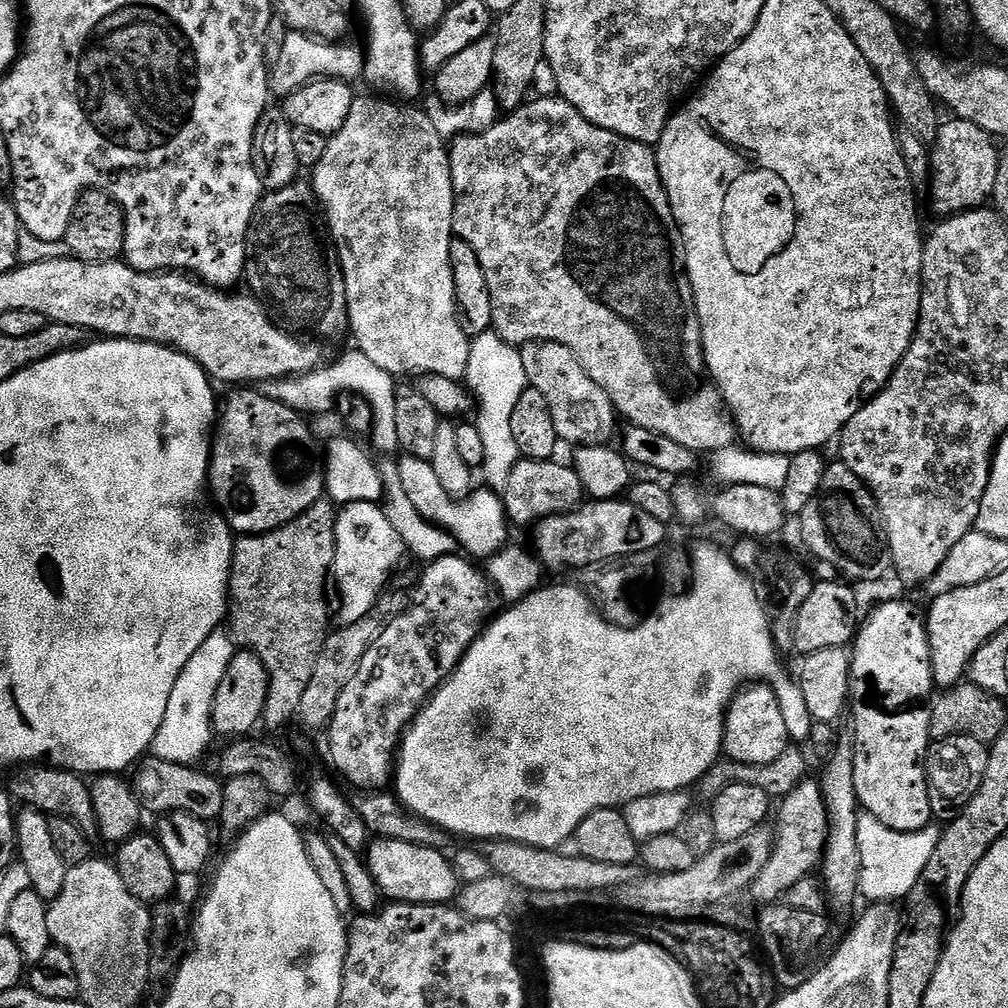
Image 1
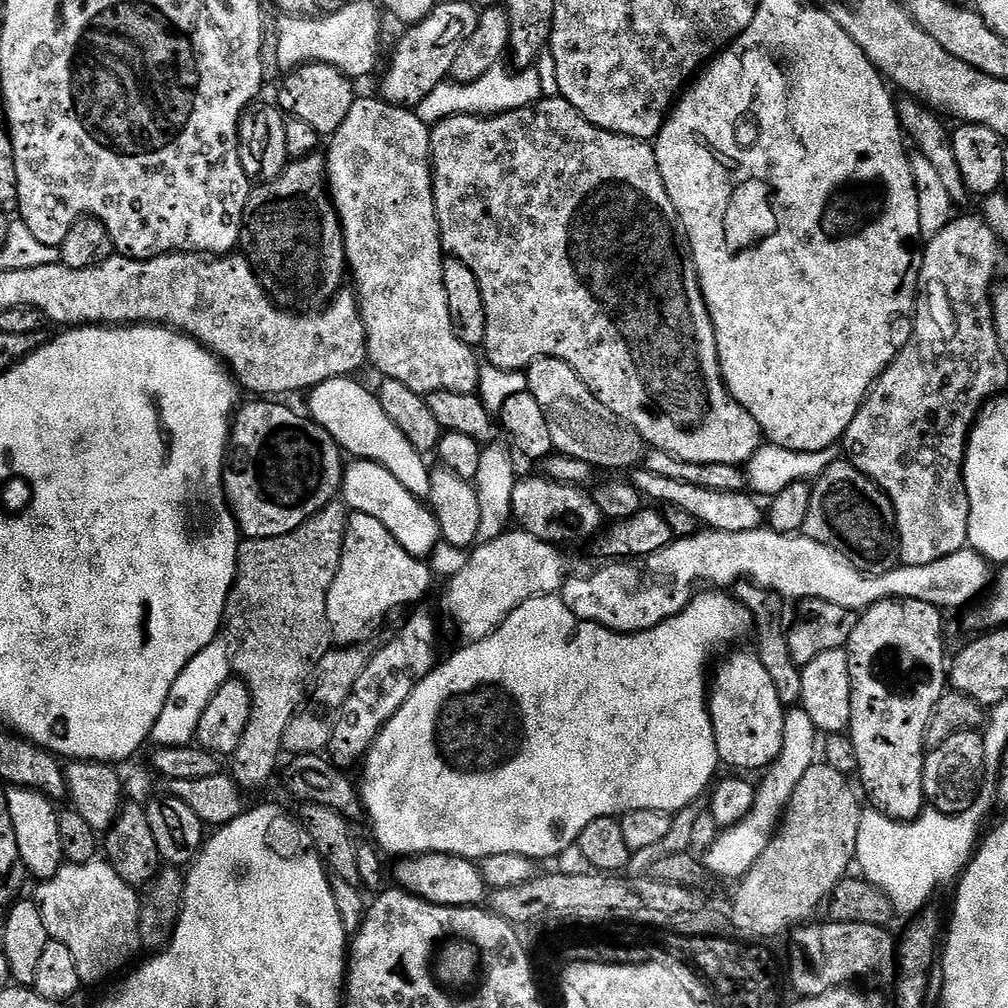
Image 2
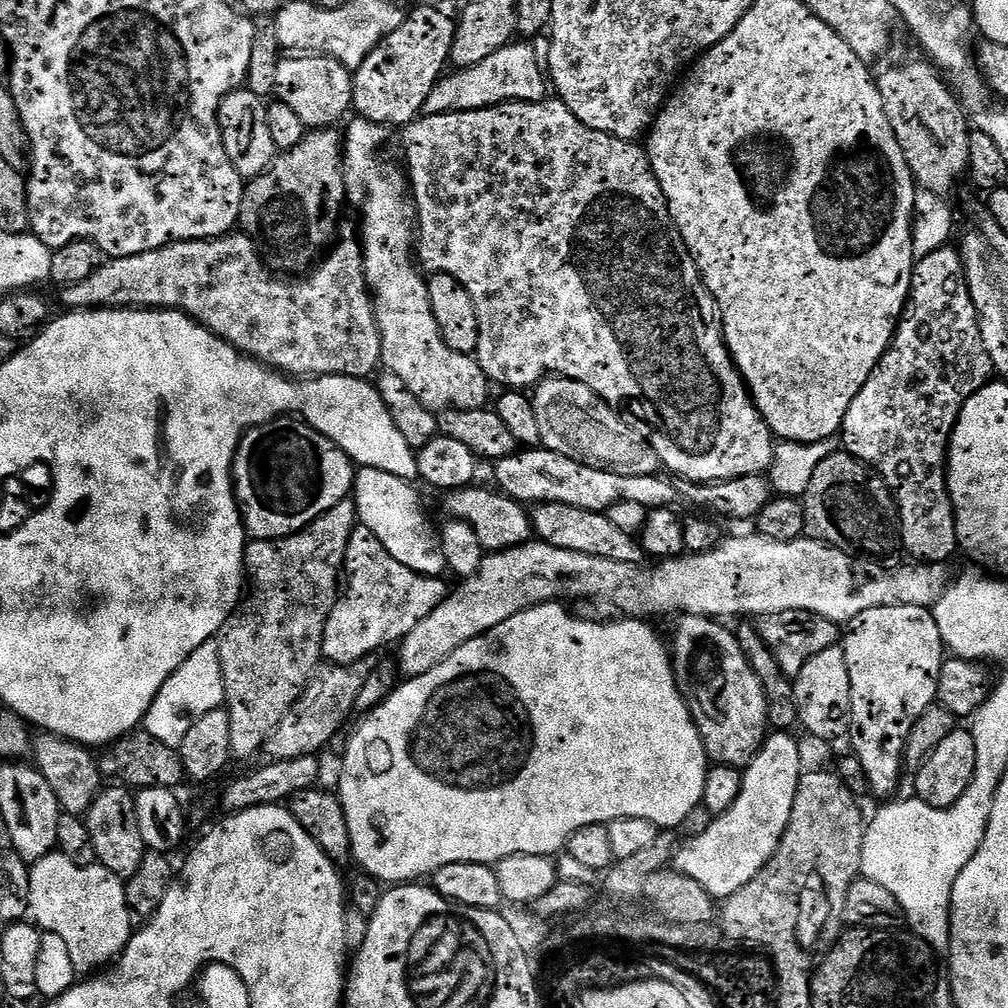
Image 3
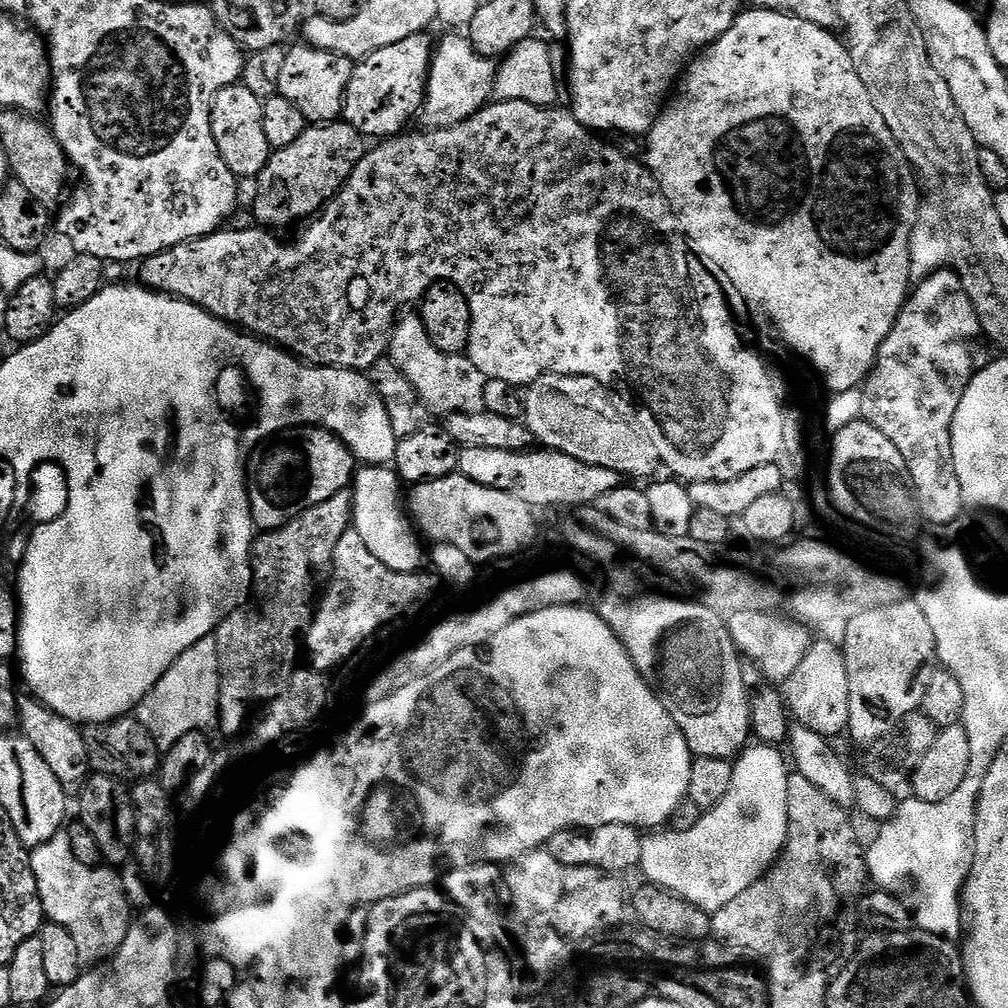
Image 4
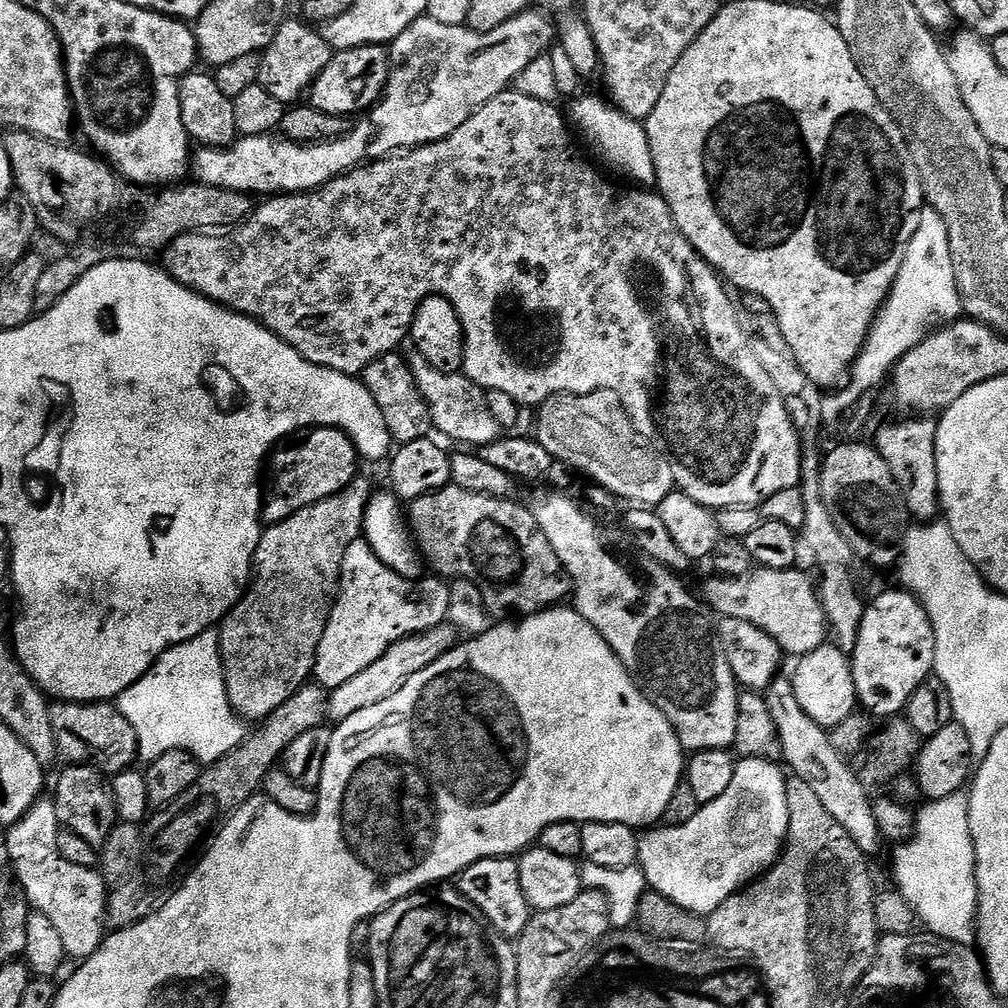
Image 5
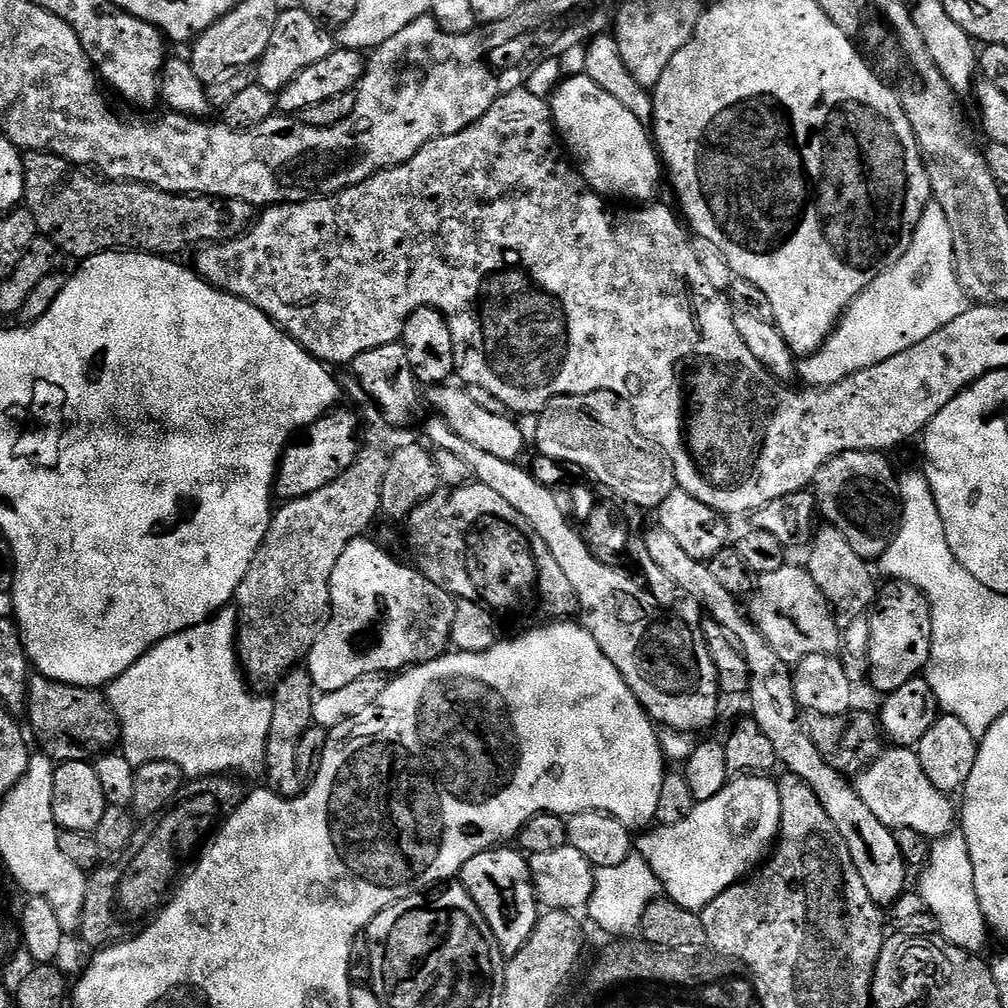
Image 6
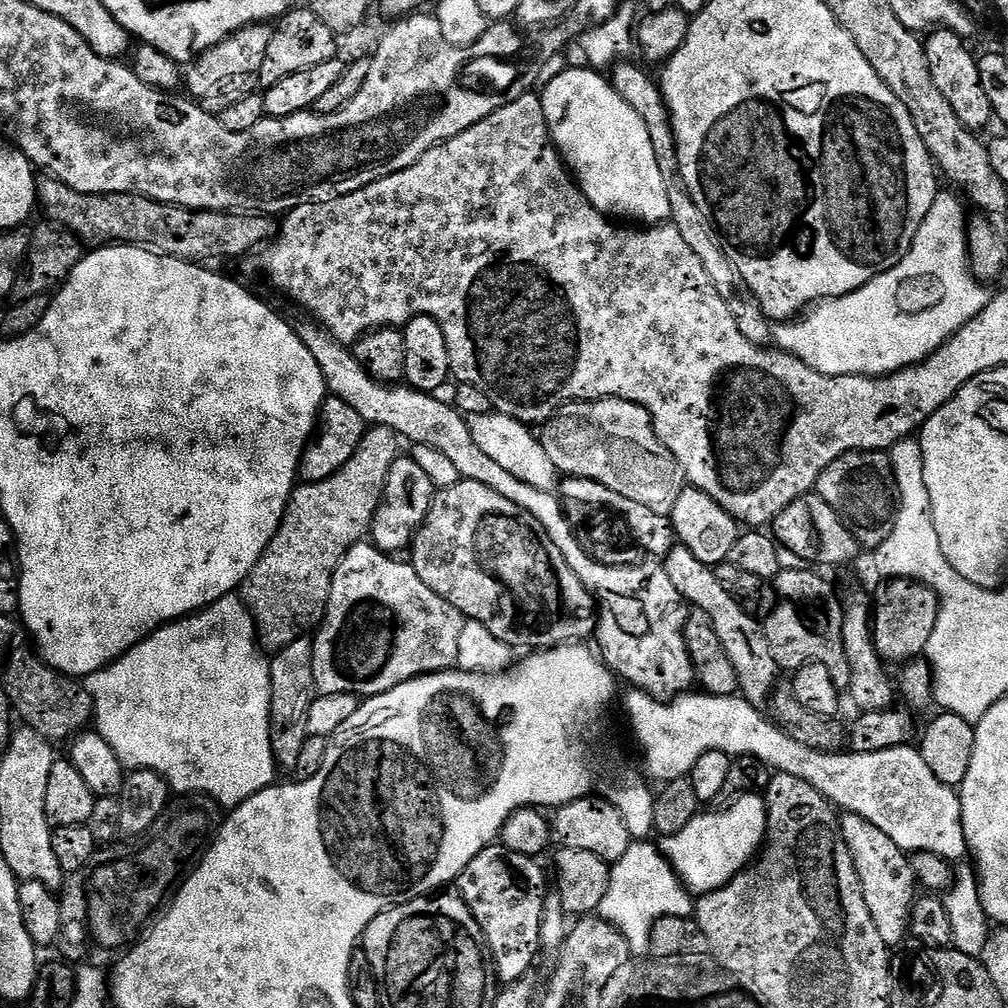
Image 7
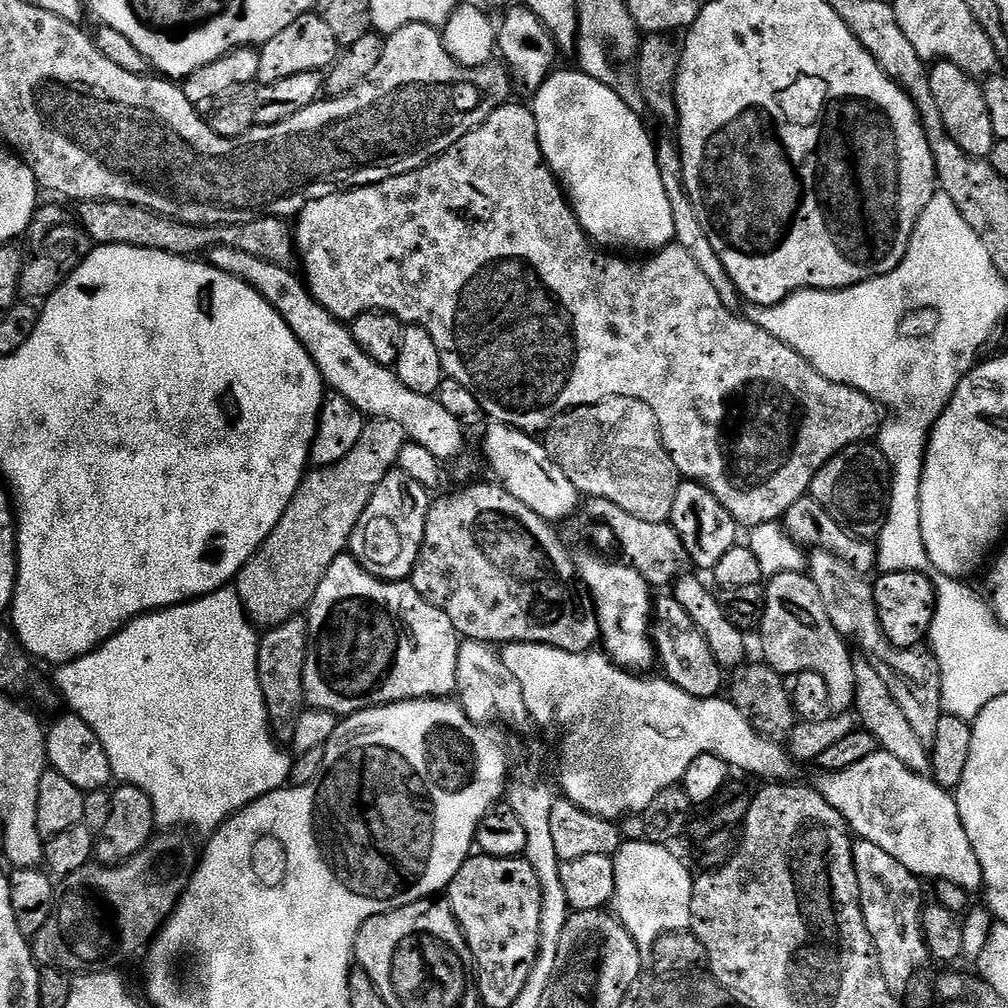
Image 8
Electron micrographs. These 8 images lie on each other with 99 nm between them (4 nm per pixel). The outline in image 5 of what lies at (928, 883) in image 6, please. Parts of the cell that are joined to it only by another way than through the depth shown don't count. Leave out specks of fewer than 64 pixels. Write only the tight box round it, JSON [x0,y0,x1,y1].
[892,791,976,945]

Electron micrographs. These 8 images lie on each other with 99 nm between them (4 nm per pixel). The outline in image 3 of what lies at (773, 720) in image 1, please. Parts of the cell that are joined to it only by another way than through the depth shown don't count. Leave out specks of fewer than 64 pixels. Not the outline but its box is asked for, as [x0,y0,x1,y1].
[670,614,769,770]

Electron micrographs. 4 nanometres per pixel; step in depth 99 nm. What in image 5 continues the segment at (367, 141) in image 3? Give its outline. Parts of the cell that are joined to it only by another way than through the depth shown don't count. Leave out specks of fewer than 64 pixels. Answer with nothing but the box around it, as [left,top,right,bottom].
[410,354,502,446]

